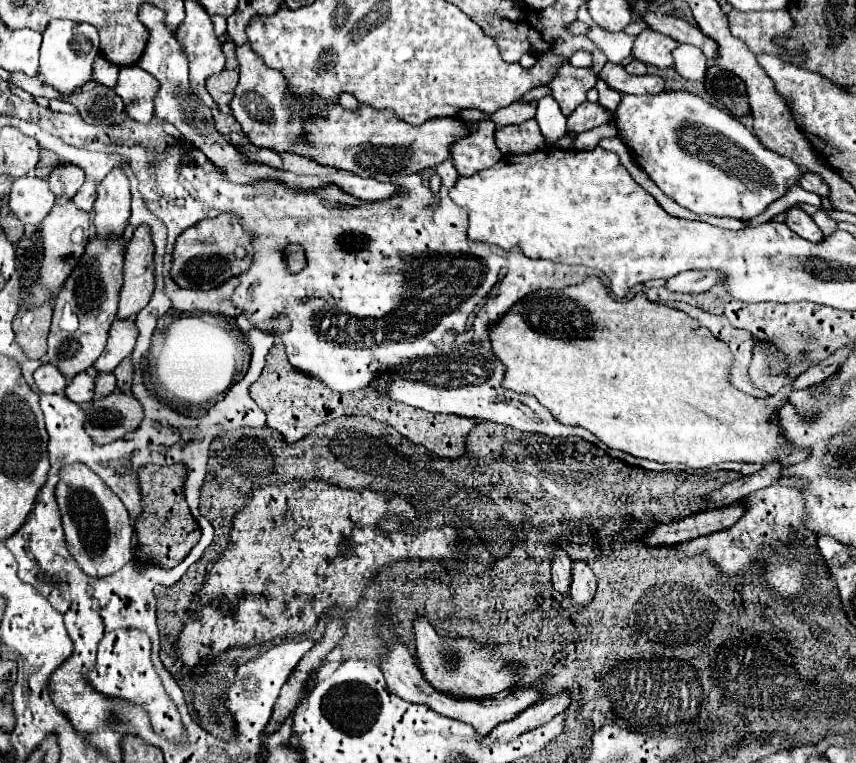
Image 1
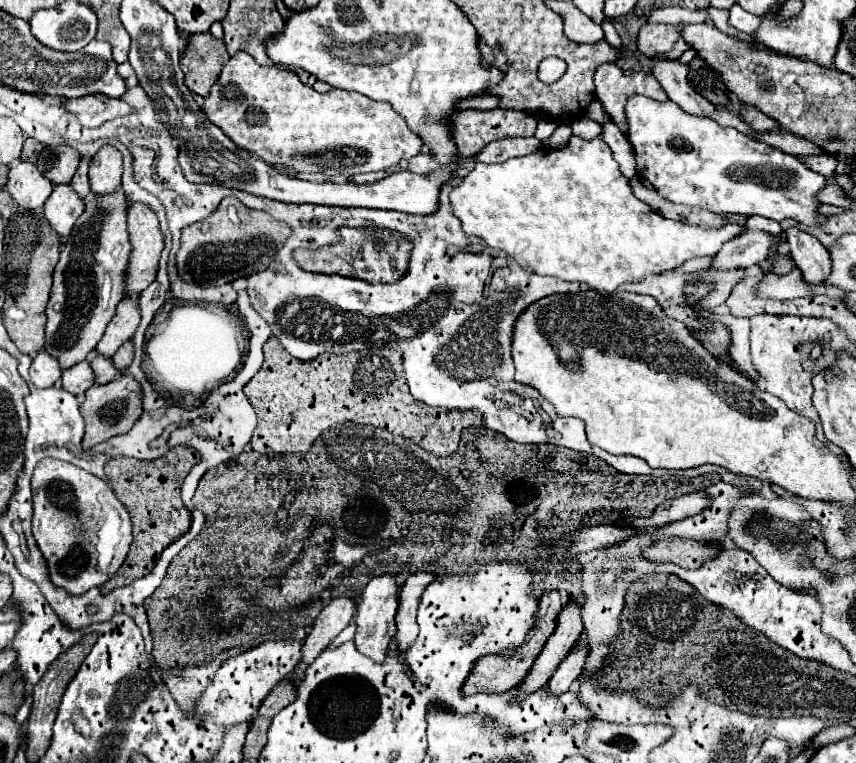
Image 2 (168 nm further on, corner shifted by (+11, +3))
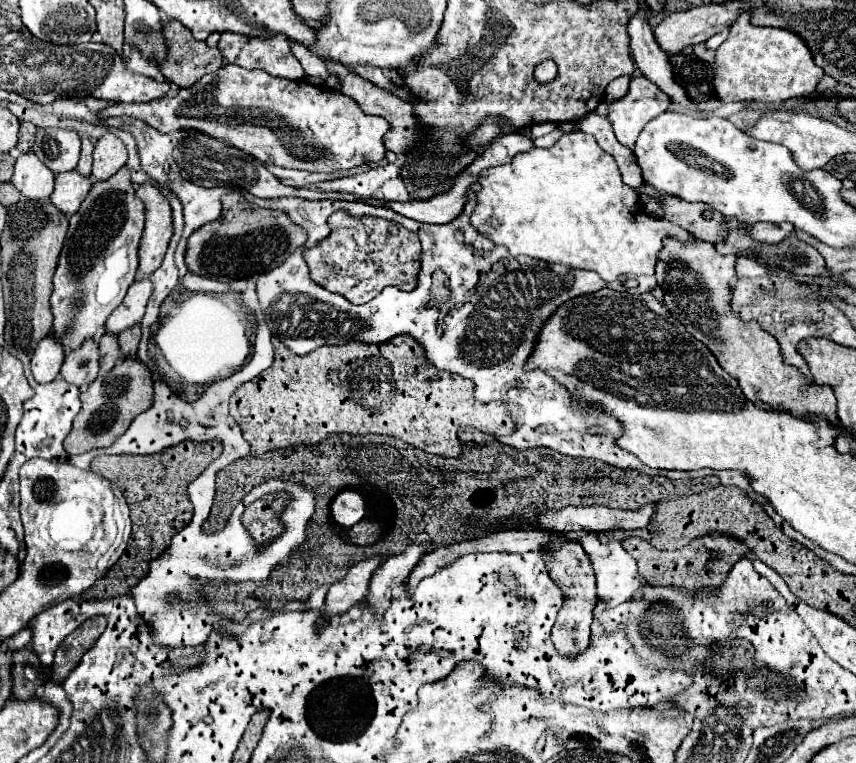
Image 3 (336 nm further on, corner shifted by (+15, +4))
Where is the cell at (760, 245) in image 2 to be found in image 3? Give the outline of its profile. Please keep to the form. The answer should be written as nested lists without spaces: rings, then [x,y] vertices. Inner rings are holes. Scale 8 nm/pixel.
[[[755,223],[751,225],[749,235],[761,243],[777,243],[783,241],[795,227],[789,223]]]

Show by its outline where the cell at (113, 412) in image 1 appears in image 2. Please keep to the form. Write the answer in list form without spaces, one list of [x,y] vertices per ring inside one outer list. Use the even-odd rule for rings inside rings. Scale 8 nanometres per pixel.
[[[121,374],[121,378],[105,384],[105,386],[91,386],[85,392],[85,402],[81,404],[81,414],[85,418],[85,436],[83,448],[93,448],[117,434],[127,434],[133,428],[137,418],[141,416],[141,388],[133,376]]]

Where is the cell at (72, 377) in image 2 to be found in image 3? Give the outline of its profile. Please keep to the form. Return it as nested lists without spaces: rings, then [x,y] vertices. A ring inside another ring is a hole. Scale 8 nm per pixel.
[[[93,339],[85,341],[79,349],[73,349],[65,355],[65,361],[61,365],[61,377],[73,385],[77,385],[81,391],[95,381],[99,371],[99,347]]]

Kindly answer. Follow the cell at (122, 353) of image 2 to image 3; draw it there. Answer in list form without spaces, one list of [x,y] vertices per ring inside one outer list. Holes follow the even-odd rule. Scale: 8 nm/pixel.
[[[133,325],[125,331],[121,331],[119,333],[119,345],[121,345],[123,357],[135,357],[139,341],[141,341],[141,325]]]

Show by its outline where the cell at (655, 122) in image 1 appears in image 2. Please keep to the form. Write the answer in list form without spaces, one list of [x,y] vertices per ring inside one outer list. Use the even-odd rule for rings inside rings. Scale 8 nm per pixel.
[[[633,94],[627,98],[625,118],[627,118],[627,138],[637,156],[637,176],[645,178],[665,200],[683,206],[699,206],[715,214],[723,212],[735,212],[745,216],[759,214],[777,222],[793,218],[807,226],[823,222],[823,216],[817,212],[819,200],[815,198],[815,194],[827,184],[827,180],[821,174],[809,170],[805,164],[801,164],[795,156],[785,154],[773,146],[767,146],[765,142],[757,142],[747,134],[741,134],[739,130],[723,128],[711,118],[691,116],[671,100],[657,102],[653,98]]]

